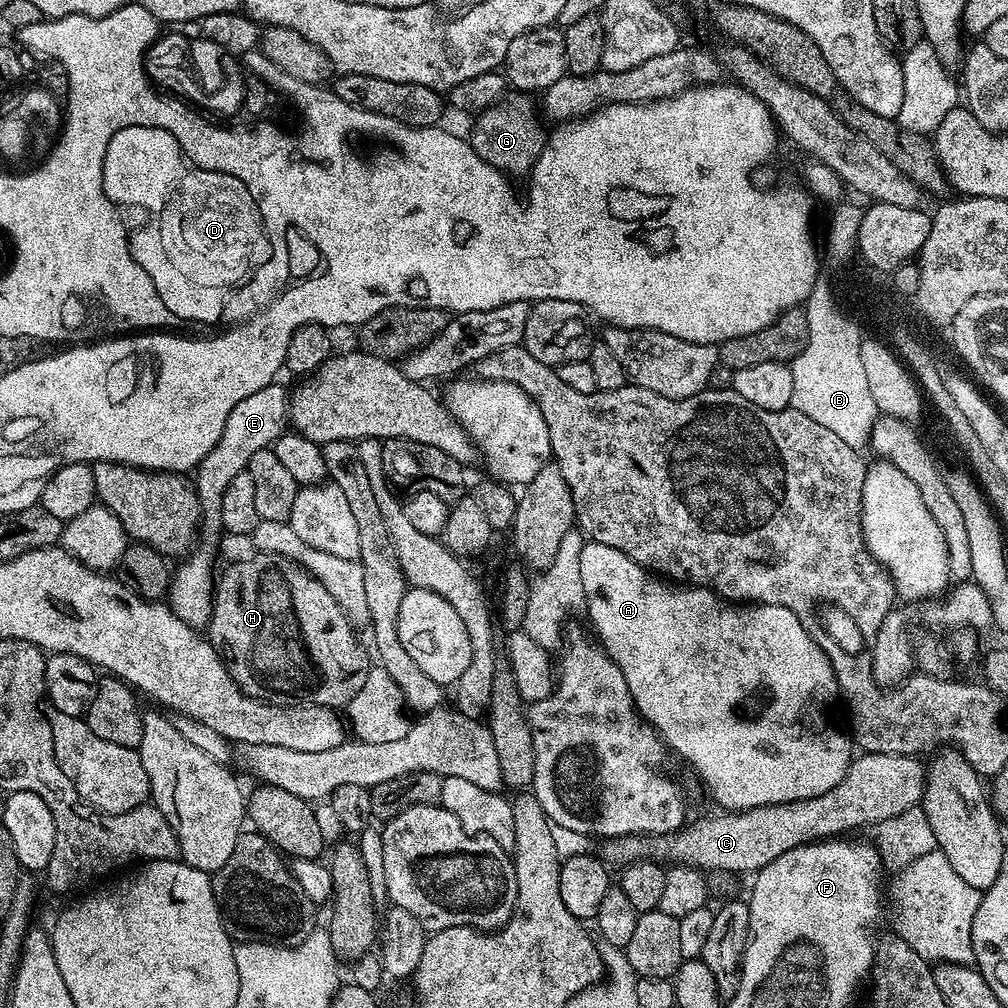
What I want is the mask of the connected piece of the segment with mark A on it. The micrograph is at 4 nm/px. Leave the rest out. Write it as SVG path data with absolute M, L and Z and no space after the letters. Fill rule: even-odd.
M588 540L581 546L579 569L588 616L596 627L595 635L618 666L618 670L622 670L622 678L626 678L626 686L636 703L636 711L656 729L660 739L671 751L673 748L696 767L697 774L704 779L709 794L721 804L721 809L745 812L748 808L767 804L785 804L814 798L818 794L826 794L826 790L834 790L834 786L842 782L846 770L854 759L854 751L852 752L854 744L845 733L845 737L840 733L840 728L836 725L836 704L838 708L841 703L838 678L832 665L831 655L827 651L824 653L816 645L815 638L808 633L807 626L799 620L801 617L797 612L781 604L733 602L704 586L677 586L649 572L638 562L634 562L634 558L626 558L622 550L614 550L614 546L602 546L602 542L593 540Z

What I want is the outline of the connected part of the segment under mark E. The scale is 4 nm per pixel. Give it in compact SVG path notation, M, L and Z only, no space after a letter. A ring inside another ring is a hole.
M273 382L267 384L262 390L250 394L250 398L242 398L242 402L238 402L238 406L230 410L230 418L226 418L226 426L222 426L222 438L218 438L210 454L206 454L206 458L200 461L194 472L194 487L196 497L200 500L203 531L208 531L212 536L221 535L222 494L226 492L230 478L234 478L234 474L245 471L250 458L258 450L271 449L276 439L284 435L288 420L289 399L289 389L284 389L280 382Z

